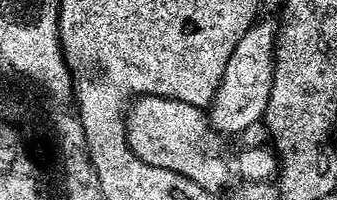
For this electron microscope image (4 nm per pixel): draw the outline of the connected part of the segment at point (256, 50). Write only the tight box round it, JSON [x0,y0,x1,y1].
[208,16,278,136]

